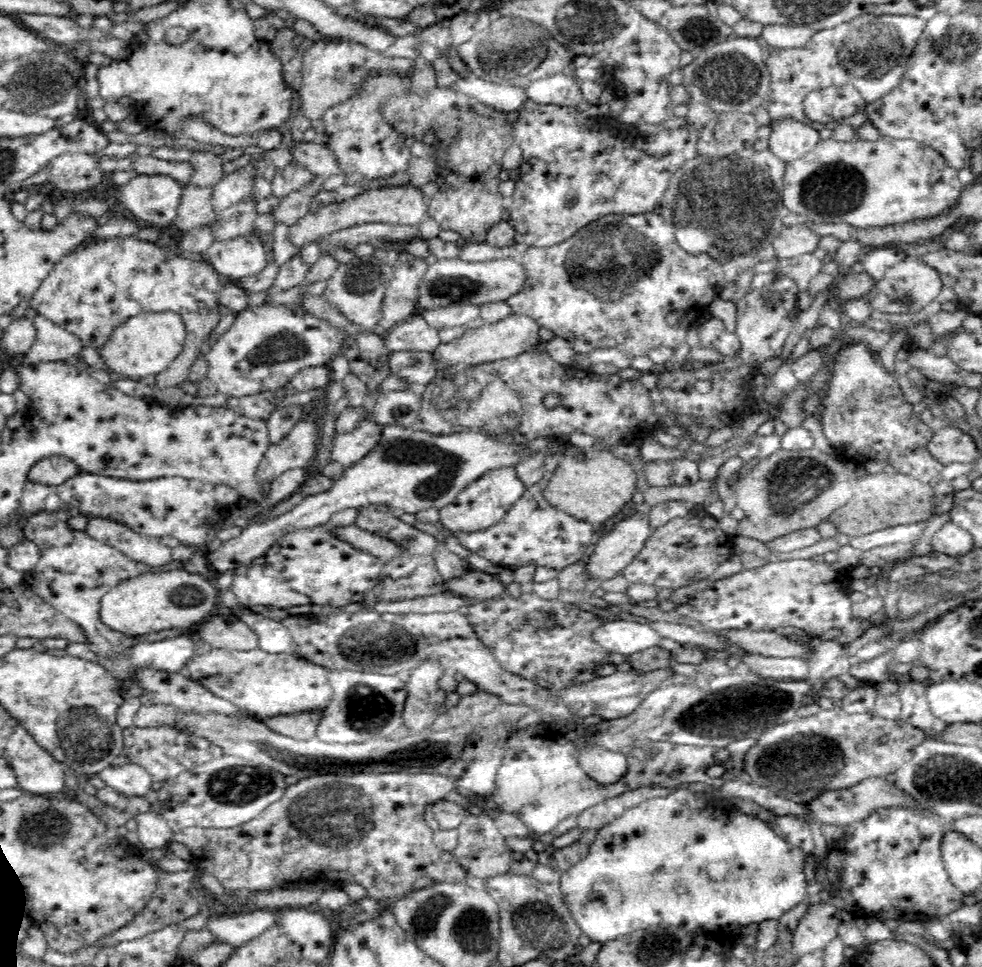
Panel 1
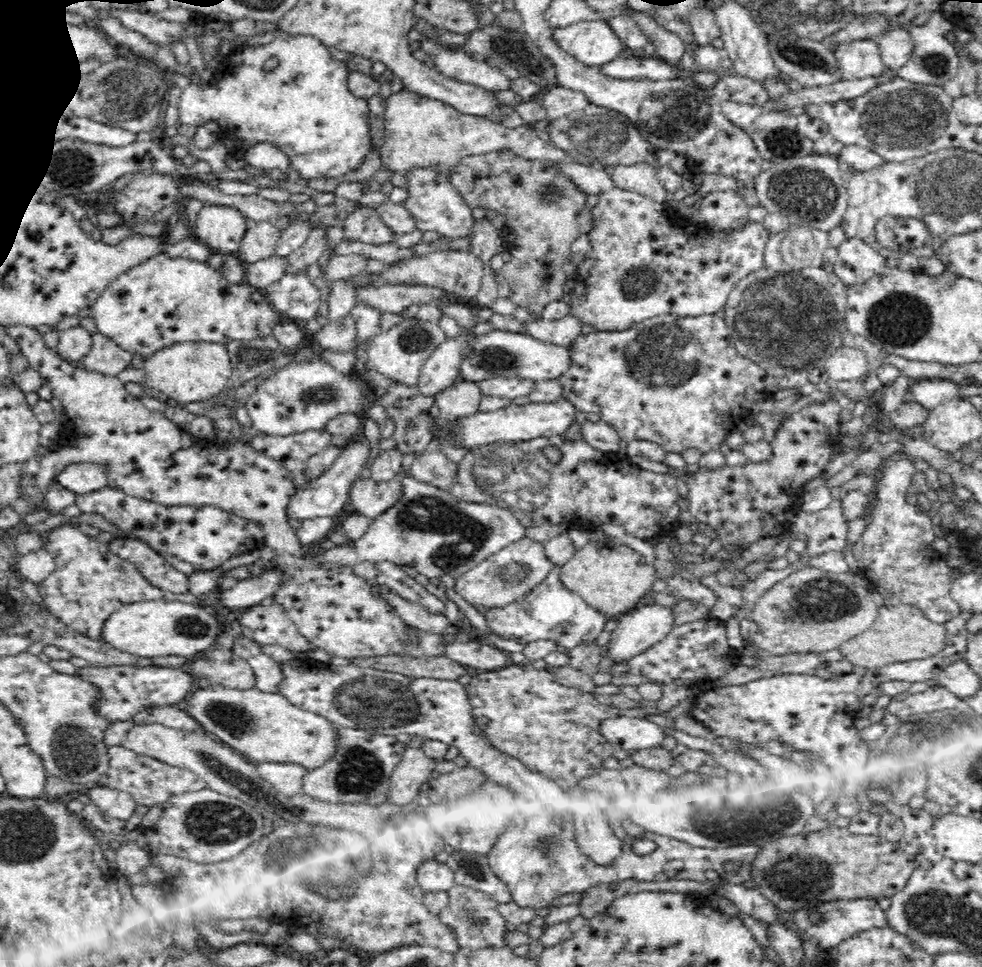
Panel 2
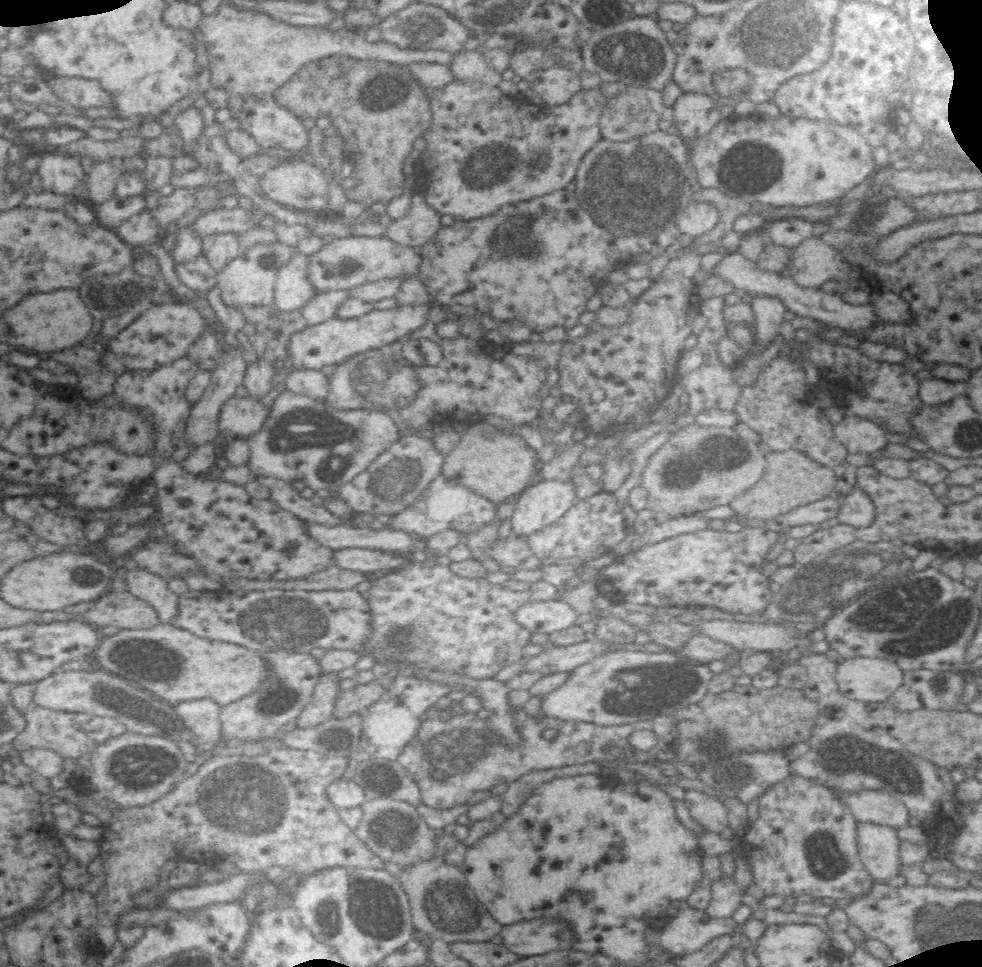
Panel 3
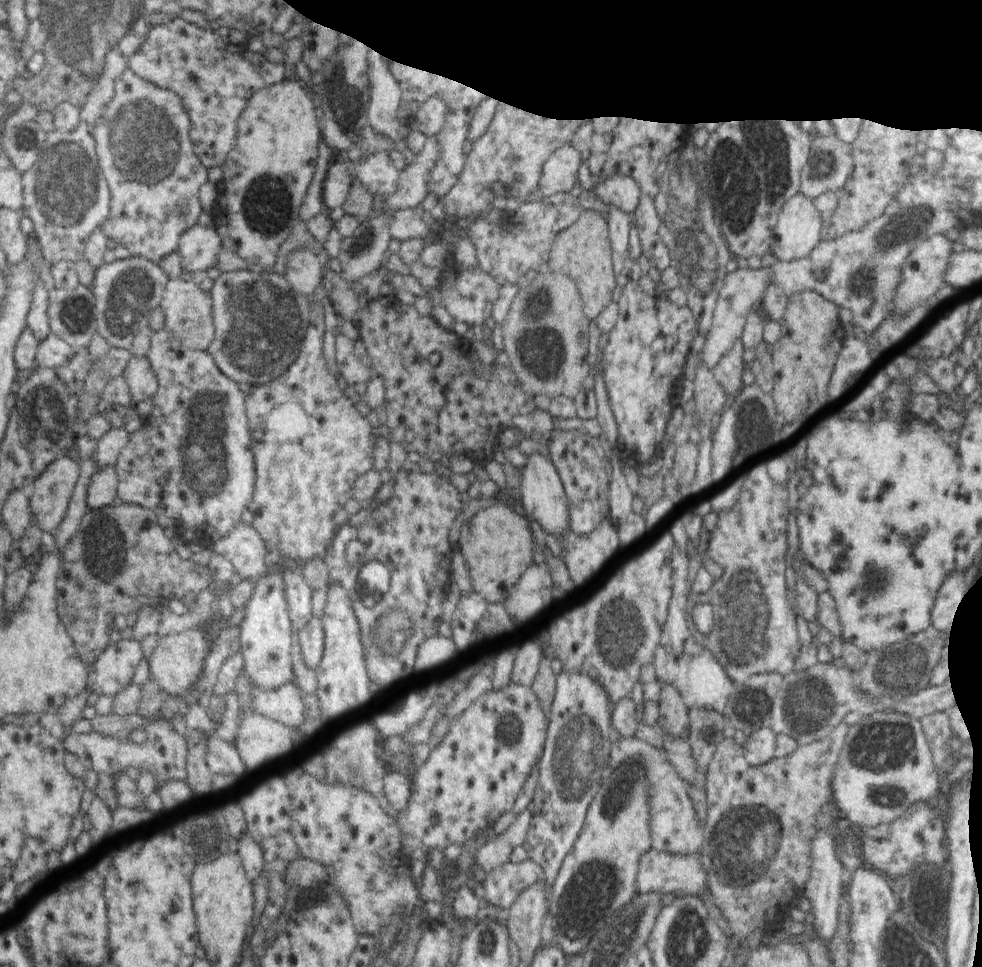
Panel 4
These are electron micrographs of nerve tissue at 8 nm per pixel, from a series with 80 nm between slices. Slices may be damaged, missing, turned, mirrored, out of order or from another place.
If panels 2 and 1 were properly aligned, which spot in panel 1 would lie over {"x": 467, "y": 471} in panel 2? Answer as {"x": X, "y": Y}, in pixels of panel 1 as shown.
{"x": 435, "y": 403}

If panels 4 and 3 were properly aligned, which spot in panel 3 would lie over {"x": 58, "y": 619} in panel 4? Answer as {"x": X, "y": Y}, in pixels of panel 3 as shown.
{"x": 307, "y": 64}

